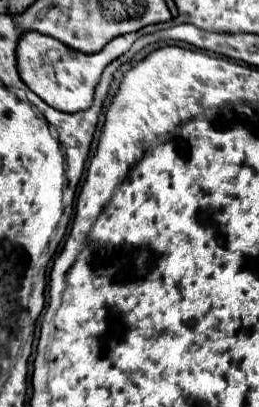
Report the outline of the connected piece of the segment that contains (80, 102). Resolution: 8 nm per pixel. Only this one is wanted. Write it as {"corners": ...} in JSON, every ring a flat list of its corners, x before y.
{"corners":[[159,23,159,25,147,25,135,33,125,33,121,37,111,39,99,53,81,53,81,51,73,51,67,45,63,45,61,41,53,39,53,37,45,37,39,35,35,31,25,33,17,45,17,67,19,67,19,75,23,79,23,83,35,93,39,95,47,105,61,109,65,113,77,113,83,109,91,107,93,101,93,91,95,85,99,83,99,77,103,73,103,69,117,59,119,55,123,55,135,39,139,39,141,35,159,31,159,29,167,29,173,27,175,23]]}

